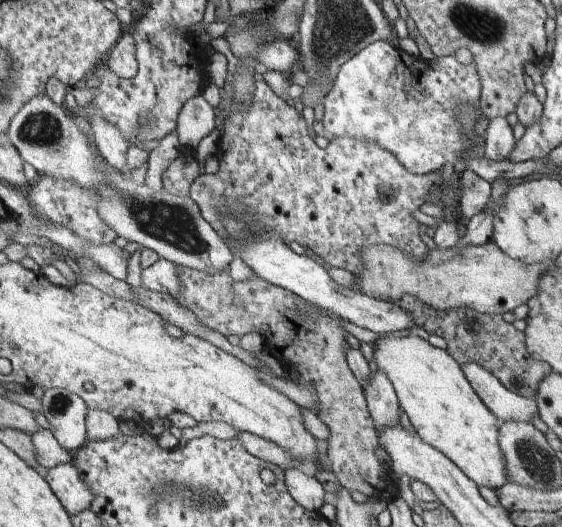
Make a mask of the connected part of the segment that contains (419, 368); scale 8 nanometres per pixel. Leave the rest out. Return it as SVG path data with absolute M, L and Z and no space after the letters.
M411 333L403 338L381 337L373 344L376 368L384 371L393 384L398 404L409 416L411 424L419 437L443 452L473 483L480 487L499 489L509 481L506 459L499 445L499 432L503 422L486 408L479 399L468 379L461 371L460 365L445 350L431 346L427 340Z

